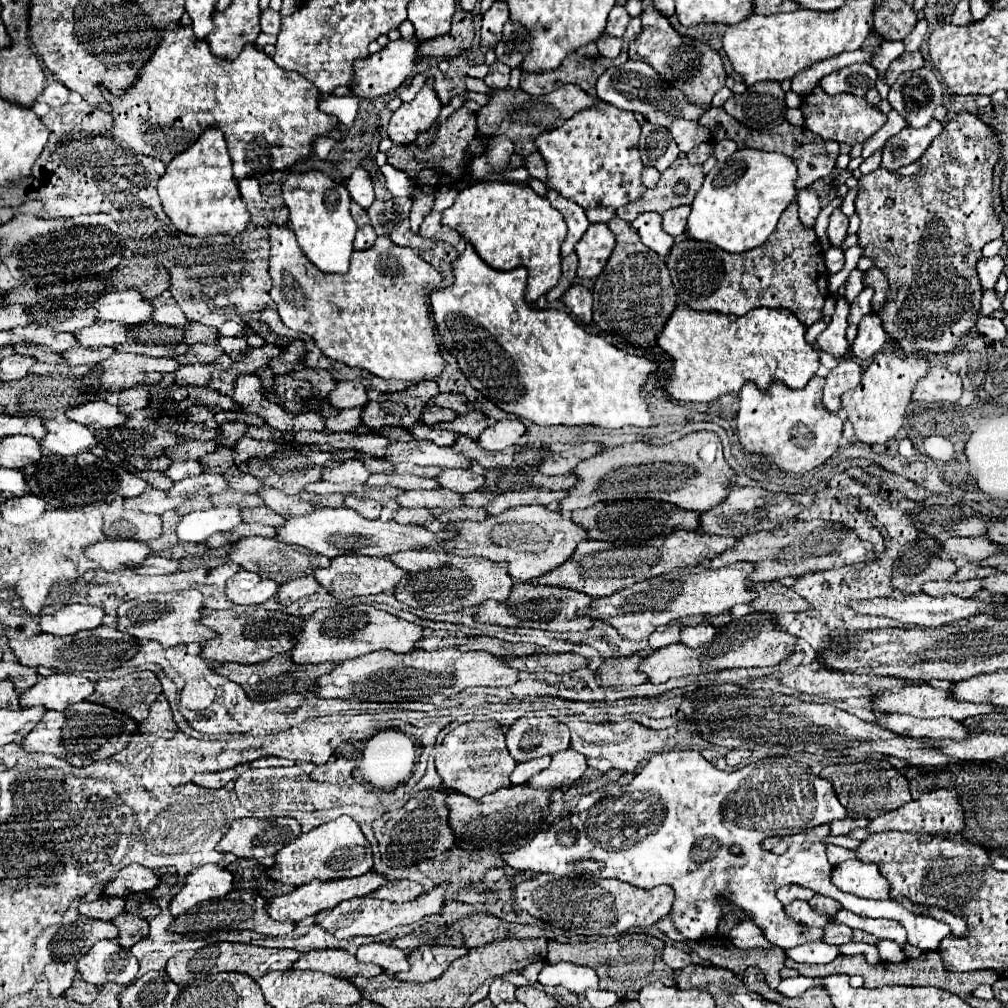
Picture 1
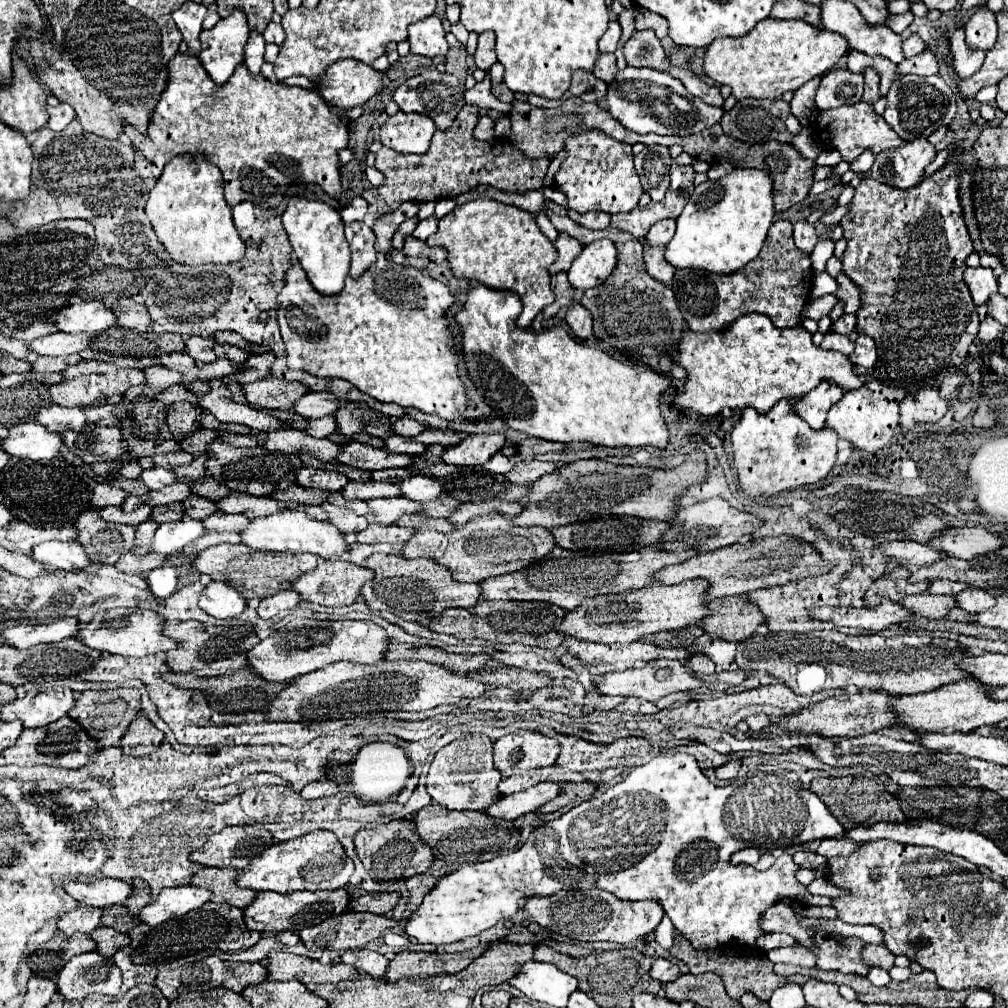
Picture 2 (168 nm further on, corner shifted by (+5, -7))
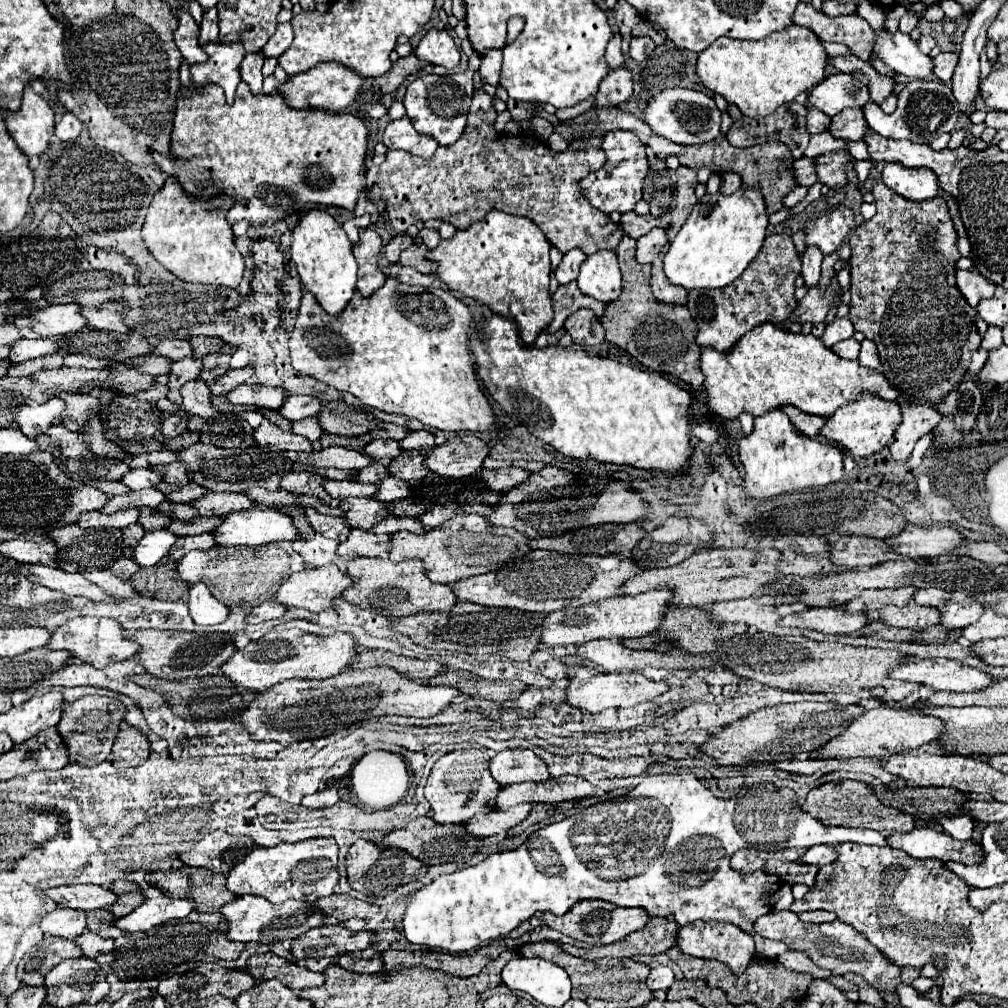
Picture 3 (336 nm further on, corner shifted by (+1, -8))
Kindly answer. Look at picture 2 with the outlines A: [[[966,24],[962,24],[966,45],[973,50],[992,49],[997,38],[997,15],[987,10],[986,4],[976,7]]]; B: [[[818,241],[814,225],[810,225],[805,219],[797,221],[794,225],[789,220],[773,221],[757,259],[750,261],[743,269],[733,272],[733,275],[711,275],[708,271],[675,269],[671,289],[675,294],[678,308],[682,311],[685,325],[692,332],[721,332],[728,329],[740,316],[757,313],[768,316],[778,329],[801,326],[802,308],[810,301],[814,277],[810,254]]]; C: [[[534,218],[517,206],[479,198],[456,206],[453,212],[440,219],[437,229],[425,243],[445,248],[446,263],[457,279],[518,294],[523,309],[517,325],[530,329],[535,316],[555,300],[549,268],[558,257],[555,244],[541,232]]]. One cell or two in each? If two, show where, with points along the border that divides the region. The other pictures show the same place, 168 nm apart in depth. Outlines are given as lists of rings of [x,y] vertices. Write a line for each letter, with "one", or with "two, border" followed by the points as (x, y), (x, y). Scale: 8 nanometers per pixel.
A: one
B: two, border (793, 225), (793, 242), (799, 250), (809, 255)
C: one

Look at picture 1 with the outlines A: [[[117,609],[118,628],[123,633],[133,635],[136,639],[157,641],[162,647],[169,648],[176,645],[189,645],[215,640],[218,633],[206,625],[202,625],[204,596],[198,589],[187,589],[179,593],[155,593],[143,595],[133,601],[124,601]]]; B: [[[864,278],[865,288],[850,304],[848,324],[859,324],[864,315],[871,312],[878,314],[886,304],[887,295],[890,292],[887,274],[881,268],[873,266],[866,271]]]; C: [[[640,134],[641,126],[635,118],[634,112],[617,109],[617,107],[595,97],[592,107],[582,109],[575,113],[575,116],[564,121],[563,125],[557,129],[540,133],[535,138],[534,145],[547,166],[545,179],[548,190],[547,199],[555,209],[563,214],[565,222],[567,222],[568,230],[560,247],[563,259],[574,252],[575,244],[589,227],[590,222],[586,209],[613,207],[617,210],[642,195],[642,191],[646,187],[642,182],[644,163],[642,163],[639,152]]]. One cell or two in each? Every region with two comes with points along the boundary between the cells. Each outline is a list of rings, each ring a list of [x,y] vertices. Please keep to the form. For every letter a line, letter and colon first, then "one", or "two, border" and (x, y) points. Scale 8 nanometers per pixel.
A: one
B: two, border (865, 286), (869, 286), (874, 291), (870, 301), (872, 311)
C: two, border (548, 190), (555, 191), (585, 209)

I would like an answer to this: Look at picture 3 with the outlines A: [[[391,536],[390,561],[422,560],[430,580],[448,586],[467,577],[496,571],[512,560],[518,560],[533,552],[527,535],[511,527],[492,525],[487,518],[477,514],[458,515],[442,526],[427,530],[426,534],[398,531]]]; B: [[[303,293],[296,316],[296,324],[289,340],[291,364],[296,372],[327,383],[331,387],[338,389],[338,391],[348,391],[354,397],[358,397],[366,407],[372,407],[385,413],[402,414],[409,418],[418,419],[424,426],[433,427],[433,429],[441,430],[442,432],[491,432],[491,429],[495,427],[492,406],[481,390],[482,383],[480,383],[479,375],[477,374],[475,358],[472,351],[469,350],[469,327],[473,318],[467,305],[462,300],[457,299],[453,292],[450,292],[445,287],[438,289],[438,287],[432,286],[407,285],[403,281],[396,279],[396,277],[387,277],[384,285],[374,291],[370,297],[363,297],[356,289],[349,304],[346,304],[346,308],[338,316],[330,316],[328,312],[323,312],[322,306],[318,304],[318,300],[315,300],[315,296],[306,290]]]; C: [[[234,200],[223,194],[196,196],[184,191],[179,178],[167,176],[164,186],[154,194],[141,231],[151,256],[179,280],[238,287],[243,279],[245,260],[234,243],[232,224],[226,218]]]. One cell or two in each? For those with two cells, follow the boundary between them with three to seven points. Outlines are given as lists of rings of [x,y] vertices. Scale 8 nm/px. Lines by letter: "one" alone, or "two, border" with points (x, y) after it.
A: one
B: one
C: one

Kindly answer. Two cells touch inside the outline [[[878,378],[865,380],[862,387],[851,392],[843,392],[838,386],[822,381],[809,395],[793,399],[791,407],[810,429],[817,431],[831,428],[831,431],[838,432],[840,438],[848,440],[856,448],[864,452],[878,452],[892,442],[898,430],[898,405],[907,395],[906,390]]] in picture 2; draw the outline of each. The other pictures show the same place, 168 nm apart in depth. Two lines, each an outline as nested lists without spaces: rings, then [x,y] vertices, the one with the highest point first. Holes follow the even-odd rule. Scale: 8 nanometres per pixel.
[[[871,377],[864,381],[862,387],[845,392],[841,400],[830,407],[825,421],[826,428],[838,432],[840,438],[848,440],[864,452],[878,452],[892,442],[898,430],[898,405],[907,395],[906,390],[878,378],[879,380],[874,380]]]
[[[822,381],[809,395],[802,399],[793,399],[791,407],[795,415],[805,420],[810,429],[817,431],[825,428],[830,407],[841,400],[844,393],[838,386]]]

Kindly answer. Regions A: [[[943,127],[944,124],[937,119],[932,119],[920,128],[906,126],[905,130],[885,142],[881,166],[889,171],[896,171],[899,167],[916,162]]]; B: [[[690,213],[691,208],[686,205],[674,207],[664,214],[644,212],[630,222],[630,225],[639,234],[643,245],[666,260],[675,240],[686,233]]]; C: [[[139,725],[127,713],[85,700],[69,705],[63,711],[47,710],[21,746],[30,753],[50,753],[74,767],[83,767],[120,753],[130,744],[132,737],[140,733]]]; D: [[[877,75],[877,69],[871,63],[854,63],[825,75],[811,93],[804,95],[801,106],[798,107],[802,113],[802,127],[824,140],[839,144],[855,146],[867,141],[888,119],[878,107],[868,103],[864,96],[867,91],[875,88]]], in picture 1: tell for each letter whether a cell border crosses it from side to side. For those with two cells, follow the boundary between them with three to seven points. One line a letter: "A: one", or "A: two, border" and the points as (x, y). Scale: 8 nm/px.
A: one
B: two, border (662, 214), (662, 228), (676, 239)
C: one
D: two, border (820, 83), (820, 86), (828, 94), (847, 92), (864, 96)

